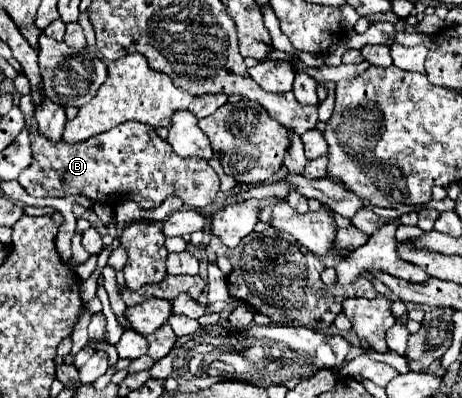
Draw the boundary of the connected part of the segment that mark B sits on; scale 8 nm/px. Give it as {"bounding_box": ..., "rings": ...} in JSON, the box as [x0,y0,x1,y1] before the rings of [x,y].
{"bounding_box":[19,121,219,211],"rings":[[[125,121],[105,133],[95,135],[93,139],[75,143],[75,145],[69,145],[63,141],[53,145],[53,143],[49,143],[49,139],[39,135],[37,131],[31,131],[31,149],[33,149],[33,161],[19,175],[19,183],[33,197],[85,195],[91,201],[109,203],[109,205],[117,205],[121,201],[135,201],[137,205],[141,205],[143,211],[153,211],[169,195],[179,197],[191,209],[203,209],[209,203],[213,203],[215,195],[219,193],[219,177],[205,159],[179,157],[165,139],[157,137],[153,127],[147,127],[145,123],[139,123],[139,121]]]}

